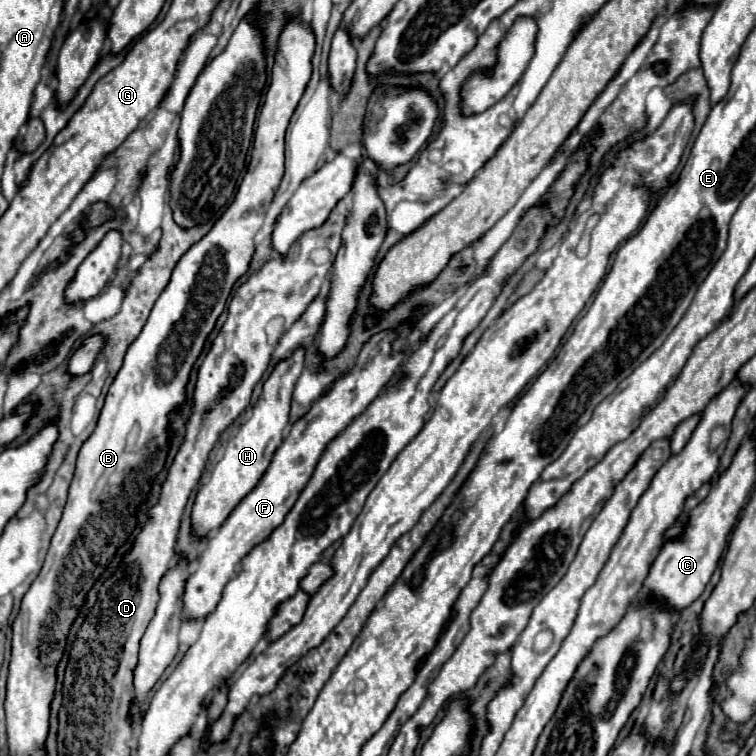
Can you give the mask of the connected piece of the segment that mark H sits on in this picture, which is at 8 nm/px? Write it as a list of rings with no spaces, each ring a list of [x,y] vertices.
[[[299,348],[289,360],[283,360],[275,366],[273,374],[263,384],[263,394],[259,398],[259,404],[253,408],[253,416],[245,420],[237,436],[227,442],[223,458],[215,464],[209,482],[199,488],[191,510],[191,532],[197,538],[205,538],[211,530],[221,528],[221,524],[229,518],[235,506],[257,486],[257,482],[263,478],[265,470],[269,468],[271,458],[277,452],[277,446],[281,446],[285,438],[285,430],[289,424],[291,392],[293,392],[293,384],[297,382],[303,370],[303,356],[305,350]]]

